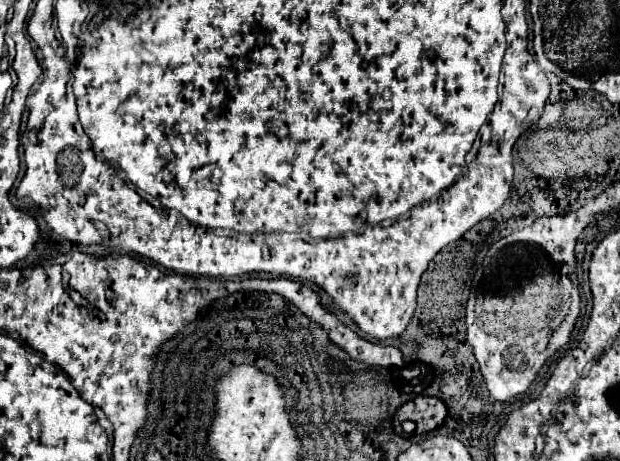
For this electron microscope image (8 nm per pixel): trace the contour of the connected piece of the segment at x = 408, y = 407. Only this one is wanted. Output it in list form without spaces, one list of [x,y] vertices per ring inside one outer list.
[[[418,395],[414,399],[410,399],[408,403],[404,403],[394,417],[394,427],[396,433],[404,437],[404,431],[400,431],[402,421],[414,421],[416,423],[416,433],[428,433],[438,429],[440,425],[444,425],[444,419],[448,415],[448,409],[444,405],[442,399],[438,397],[426,397],[426,395]]]

